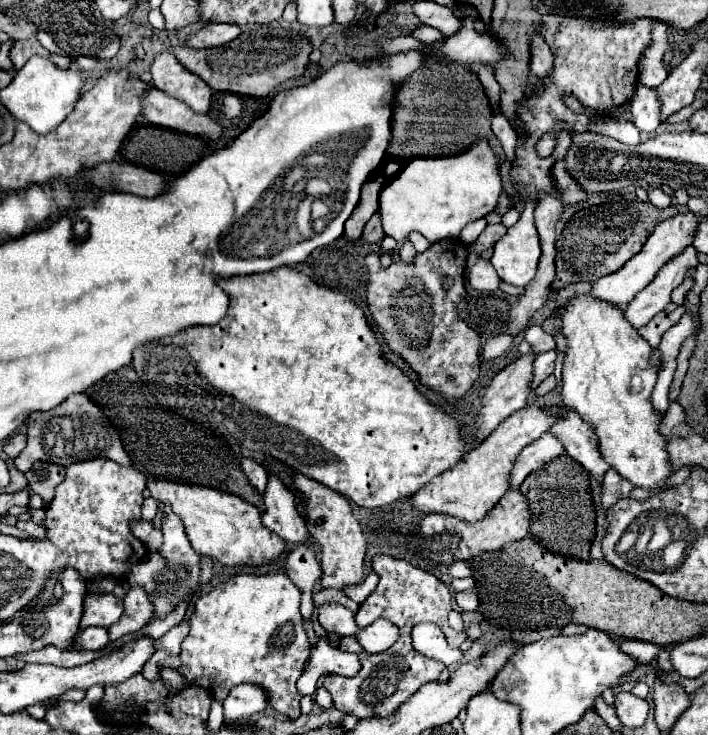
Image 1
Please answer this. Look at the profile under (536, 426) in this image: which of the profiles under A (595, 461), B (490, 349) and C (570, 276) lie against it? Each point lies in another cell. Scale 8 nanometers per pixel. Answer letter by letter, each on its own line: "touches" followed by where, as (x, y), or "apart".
A: touches (554, 423)
B: apart
C: apart

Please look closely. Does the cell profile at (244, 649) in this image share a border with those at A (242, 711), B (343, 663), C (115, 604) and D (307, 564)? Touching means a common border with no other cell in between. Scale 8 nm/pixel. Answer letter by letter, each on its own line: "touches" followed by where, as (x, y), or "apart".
A: touches (253, 683)
B: touches (303, 672)
C: apart
D: touches (301, 593)

